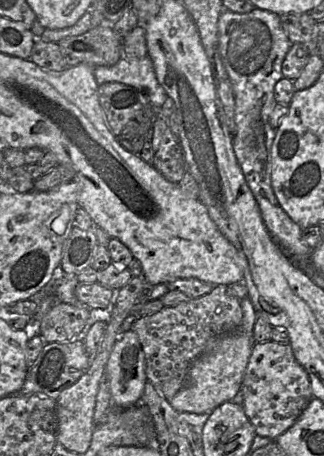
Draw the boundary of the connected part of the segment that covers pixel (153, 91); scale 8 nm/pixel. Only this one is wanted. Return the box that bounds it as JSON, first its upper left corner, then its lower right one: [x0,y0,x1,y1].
[94,56,168,109]

